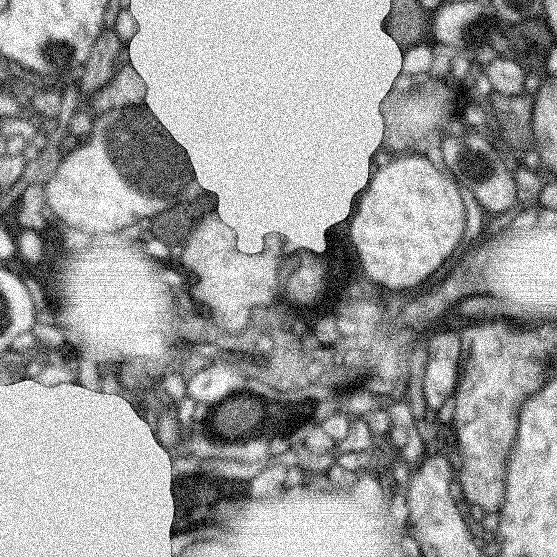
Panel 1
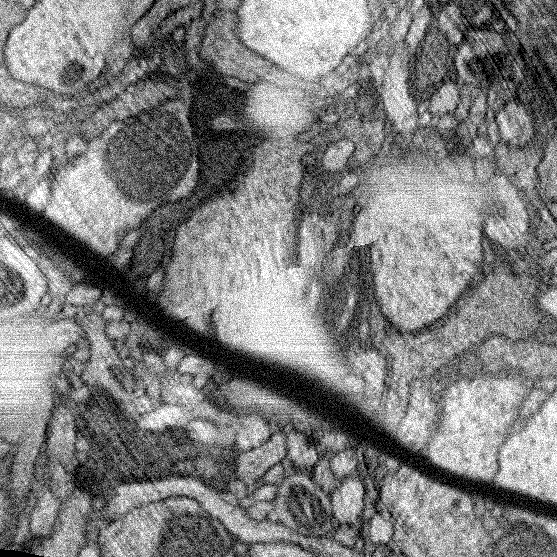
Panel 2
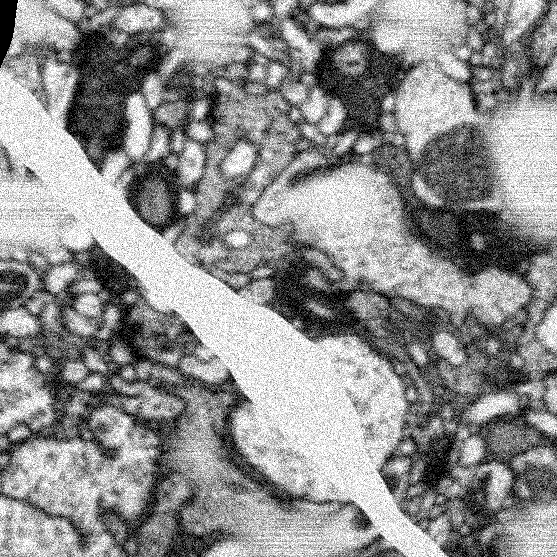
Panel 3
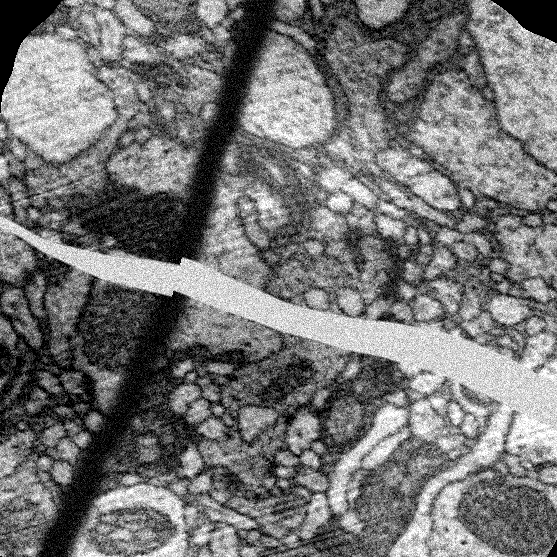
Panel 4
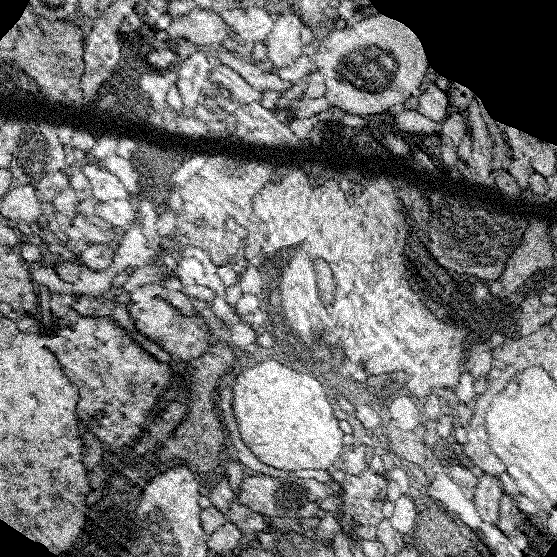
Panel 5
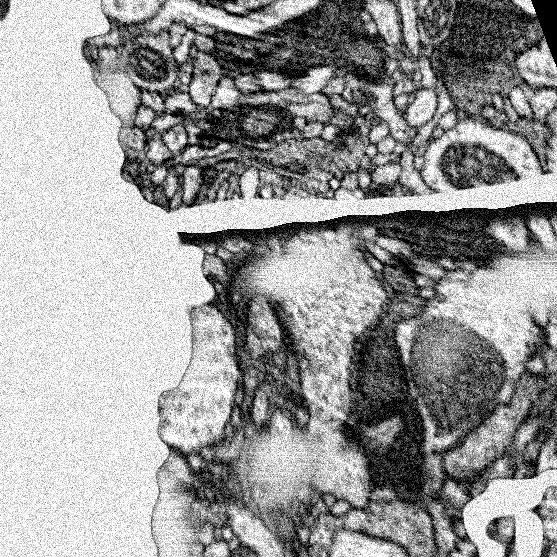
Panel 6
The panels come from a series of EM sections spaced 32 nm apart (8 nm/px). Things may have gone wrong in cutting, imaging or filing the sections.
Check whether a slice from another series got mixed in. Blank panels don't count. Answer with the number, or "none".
none

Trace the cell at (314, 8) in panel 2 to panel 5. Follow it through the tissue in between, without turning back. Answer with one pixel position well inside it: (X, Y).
(546, 444)

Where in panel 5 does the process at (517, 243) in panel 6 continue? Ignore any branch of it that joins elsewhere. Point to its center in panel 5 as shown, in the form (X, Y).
(396, 146)

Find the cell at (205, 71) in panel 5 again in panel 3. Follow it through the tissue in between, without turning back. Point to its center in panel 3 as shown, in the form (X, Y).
(150, 89)

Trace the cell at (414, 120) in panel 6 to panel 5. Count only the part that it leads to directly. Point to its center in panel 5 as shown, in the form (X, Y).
(284, 48)

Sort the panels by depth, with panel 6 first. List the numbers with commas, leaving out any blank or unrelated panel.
6, 2, 3, 4, 1, 5

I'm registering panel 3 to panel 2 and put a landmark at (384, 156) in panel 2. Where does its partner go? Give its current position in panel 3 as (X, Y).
(441, 395)

